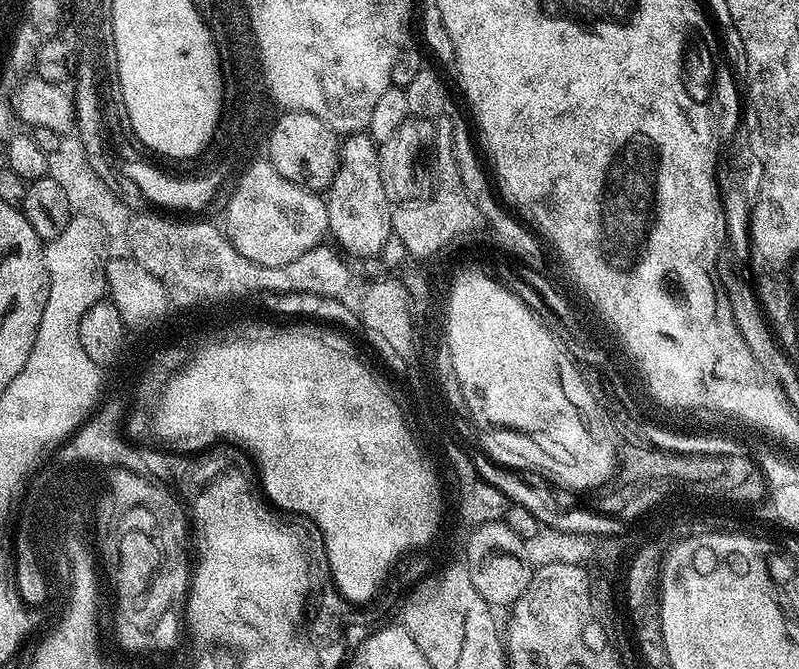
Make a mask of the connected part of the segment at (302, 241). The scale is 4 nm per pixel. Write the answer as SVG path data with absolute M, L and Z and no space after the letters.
M260 164L244 177L229 208L229 232L236 240L242 258L262 266L286 266L319 245L322 226L326 226L328 205L323 195L313 189L301 191L284 183L272 169Z

